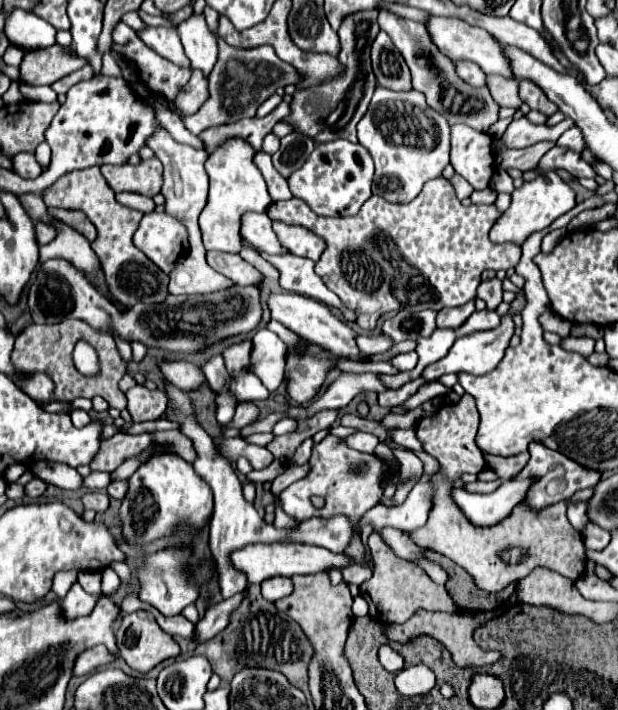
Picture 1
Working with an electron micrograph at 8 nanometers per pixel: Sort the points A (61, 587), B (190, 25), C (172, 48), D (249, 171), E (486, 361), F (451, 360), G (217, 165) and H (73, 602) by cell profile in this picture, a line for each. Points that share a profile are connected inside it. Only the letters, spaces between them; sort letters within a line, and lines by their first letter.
A
B
C
D G
E F
H

